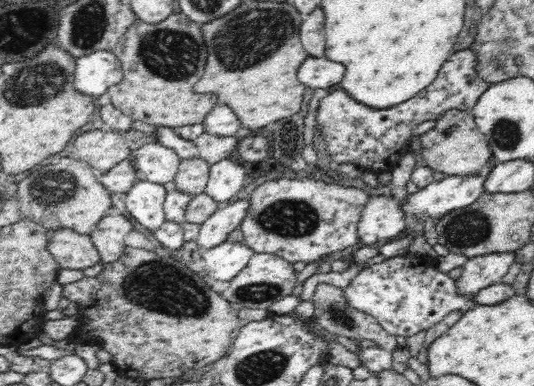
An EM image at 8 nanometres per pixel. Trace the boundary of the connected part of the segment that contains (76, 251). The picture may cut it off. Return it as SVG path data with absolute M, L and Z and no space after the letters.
M71 228L49 231L47 249L61 268L84 270L100 263L99 252L89 235Z

